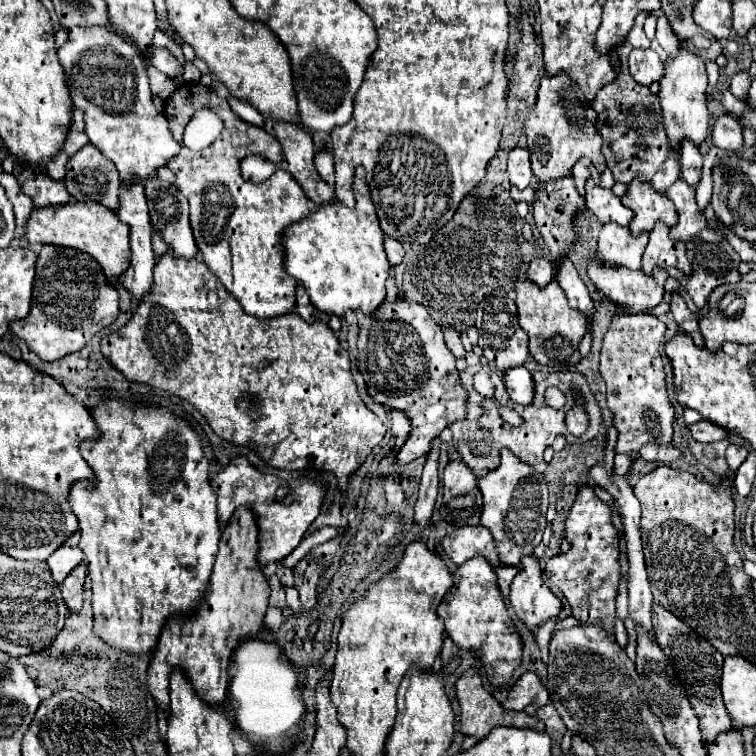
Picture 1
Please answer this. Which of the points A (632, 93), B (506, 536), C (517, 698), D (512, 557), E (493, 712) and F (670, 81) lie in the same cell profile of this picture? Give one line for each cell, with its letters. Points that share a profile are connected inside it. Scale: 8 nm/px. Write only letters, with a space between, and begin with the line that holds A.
A
B D
C
E
F

